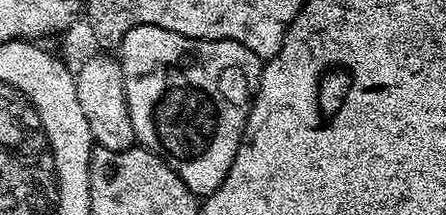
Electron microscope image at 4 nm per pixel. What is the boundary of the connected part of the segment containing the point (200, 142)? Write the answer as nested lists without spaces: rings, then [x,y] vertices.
[[[137,23],[118,49],[124,75],[125,100],[139,147],[149,148],[169,164],[198,198],[216,192],[234,166],[234,154],[242,142],[246,122],[264,72],[261,57],[233,40],[199,40],[162,30],[162,26]]]

